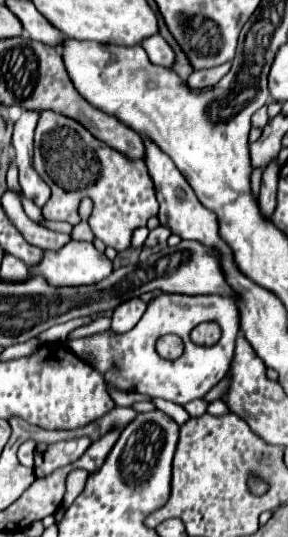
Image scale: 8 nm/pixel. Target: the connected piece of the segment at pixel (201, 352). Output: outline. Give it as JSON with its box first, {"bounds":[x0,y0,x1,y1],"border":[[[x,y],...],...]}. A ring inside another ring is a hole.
{"bounds":[66,293,238,405],"border":[[[162,293],[160,297],[150,301],[144,317],[132,331],[122,335],[106,331],[102,335],[94,335],[86,339],[72,339],[66,343],[66,347],[80,357],[82,353],[92,355],[90,365],[106,377],[108,385],[114,385],[122,391],[138,391],[148,397],[162,397],[172,403],[184,405],[194,399],[202,399],[228,373],[234,357],[236,319],[238,319],[238,307],[236,301],[232,301],[232,297]],[[204,321],[216,321],[222,329],[222,339],[212,347],[192,345],[190,341],[190,331]],[[168,333],[174,333],[184,341],[184,355],[174,363],[164,361],[154,347],[156,341]]]}

